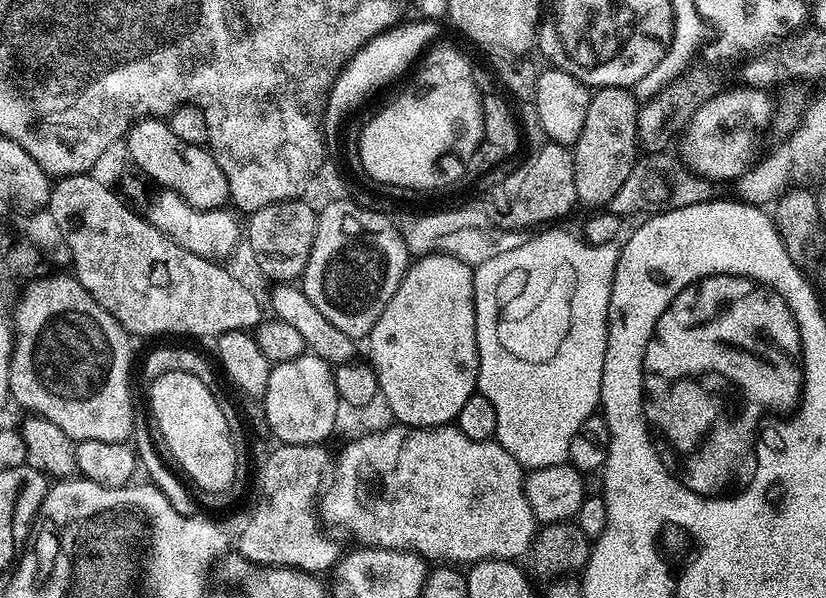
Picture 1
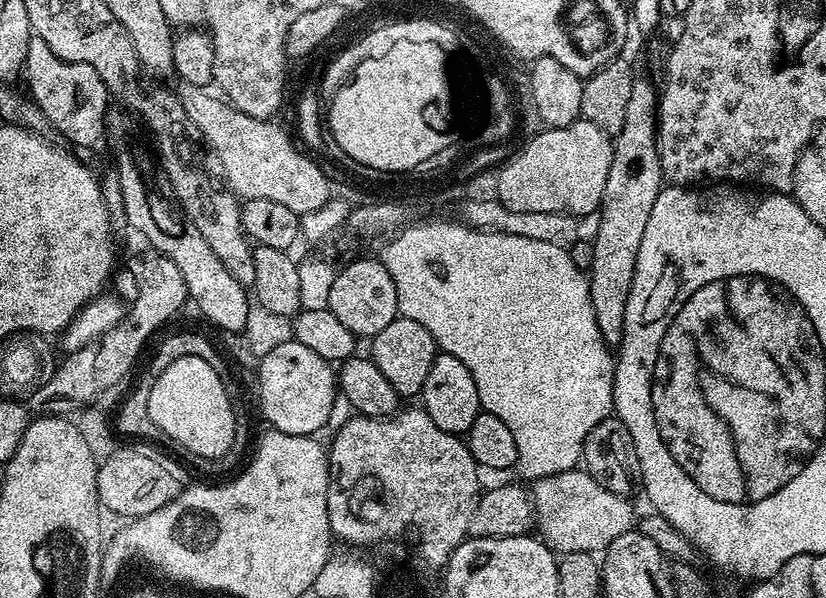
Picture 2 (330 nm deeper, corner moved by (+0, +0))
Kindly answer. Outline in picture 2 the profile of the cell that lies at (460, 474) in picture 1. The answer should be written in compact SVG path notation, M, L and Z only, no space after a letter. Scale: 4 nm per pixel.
M573 470L533 480L530 484L534 524L545 544L553 553L603 553L618 534L633 531L634 516L625 497L606 490L589 472Z

